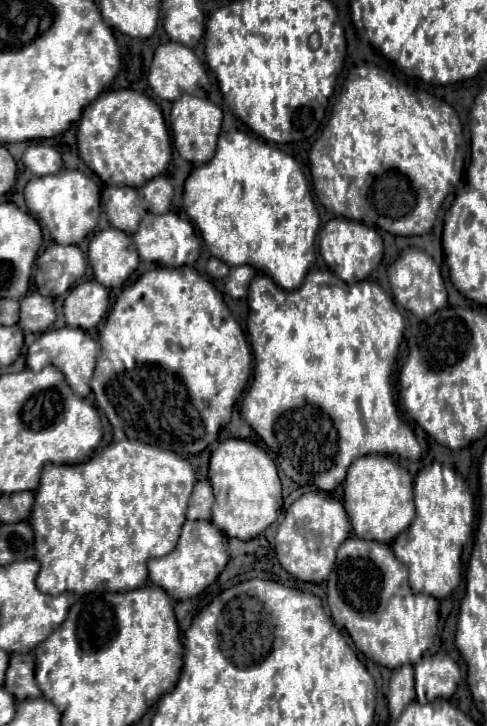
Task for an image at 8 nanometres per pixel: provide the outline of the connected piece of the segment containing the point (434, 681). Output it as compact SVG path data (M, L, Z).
M439 651L416 664L414 676L416 676L416 700L420 704L426 704L436 698L450 698L456 692L460 670L458 664L448 654Z

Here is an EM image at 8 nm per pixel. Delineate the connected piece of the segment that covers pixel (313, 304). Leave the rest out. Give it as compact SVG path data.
M312 270L312 272L308 272L304 284L298 290L284 292L284 288L274 284L272 278L256 276L252 280L252 284L250 284L248 306L250 306L248 338L250 338L250 344L252 344L256 368L254 368L254 380L250 384L250 390L244 396L240 412L242 412L242 418L252 426L252 430L262 438L262 442L274 452L278 466L282 468L282 472L292 482L302 484L302 486L312 484L312 486L328 492L328 490L334 490L346 478L348 466L360 456L368 456L368 454L386 454L386 456L398 454L398 456L408 458L408 460L420 460L422 448L420 448L412 428L406 422L402 422L402 418L398 416L390 383L390 376L396 364L398 346L400 346L402 336L404 336L404 318L398 312L398 308L392 302L392 298L376 282L362 280L362 282L356 282L356 284L350 286L344 280L340 280L336 274L332 274L330 270Z

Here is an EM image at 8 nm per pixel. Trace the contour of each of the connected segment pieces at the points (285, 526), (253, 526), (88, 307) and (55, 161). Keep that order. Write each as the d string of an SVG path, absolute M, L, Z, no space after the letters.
M306 492L288 510L276 532L276 556L282 568L304 582L324 582L334 566L338 546L350 536L350 522L340 500L326 492Z
M228 438L210 458L210 484L214 490L212 522L226 534L238 540L252 540L262 534L282 508L282 486L274 460L254 442Z
M96 280L80 282L64 300L66 324L74 328L94 328L108 312L108 290Z
M32 144L24 152L22 162L36 176L56 174L56 172L60 172L64 168L62 154L58 150L54 150L52 146L46 146L46 144Z

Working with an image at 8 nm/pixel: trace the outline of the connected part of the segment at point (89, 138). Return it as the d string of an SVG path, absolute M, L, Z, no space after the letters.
M134 90L104 92L84 110L78 126L78 152L106 186L132 188L140 188L160 176L172 158L170 134L160 106Z

